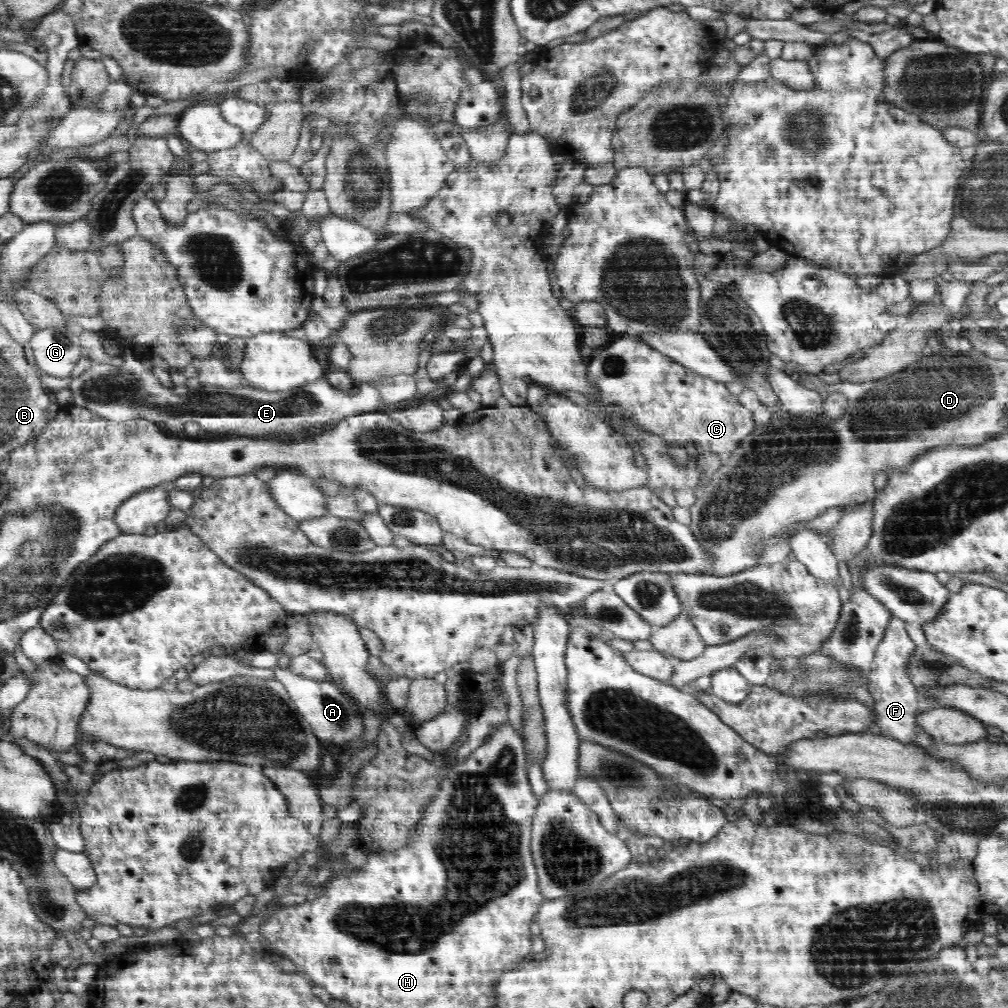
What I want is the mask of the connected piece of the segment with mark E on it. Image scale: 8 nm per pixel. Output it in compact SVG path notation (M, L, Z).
M129 339L125 345L125 353L121 354L125 363L121 367L93 363L92 367L72 379L69 389L74 405L116 422L146 419L156 423L162 430L165 428L167 434L178 433L180 424L197 422L203 432L249 437L296 432L302 426L324 427L355 414L393 409L381 401L378 391L370 383L362 384L359 393L352 395L336 389L325 377L285 391L270 392L242 385L224 388L201 384L198 388L189 389L187 395L176 395L170 387L160 383L148 359L134 355Z

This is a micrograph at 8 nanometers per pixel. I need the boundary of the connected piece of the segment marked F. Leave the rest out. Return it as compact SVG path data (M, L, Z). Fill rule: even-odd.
M892 616L885 634L876 647L874 668L868 673L868 690L874 697L873 726L878 735L894 738L902 743L914 743L914 726L917 724L918 693L908 676L908 662L912 658L915 645L908 637L906 621Z

